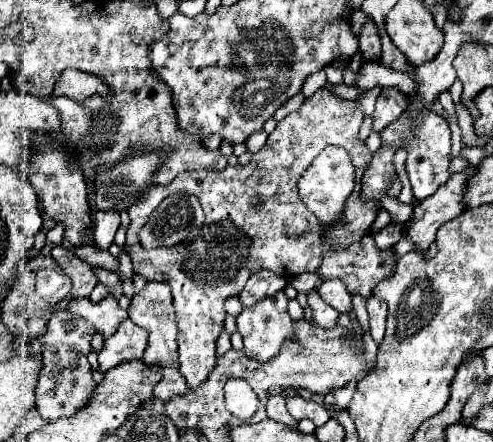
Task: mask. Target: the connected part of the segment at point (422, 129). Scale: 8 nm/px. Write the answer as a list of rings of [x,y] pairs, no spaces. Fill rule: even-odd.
[[[421,109],[421,117],[415,123],[409,113],[401,115],[397,121],[389,123],[381,131],[384,145],[397,145],[407,149],[407,175],[412,186],[414,197],[420,201],[433,195],[449,179],[449,153],[451,153],[451,131],[443,117],[433,111]]]

